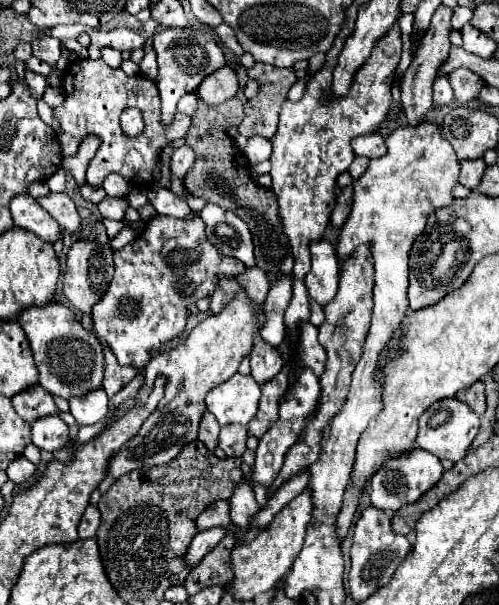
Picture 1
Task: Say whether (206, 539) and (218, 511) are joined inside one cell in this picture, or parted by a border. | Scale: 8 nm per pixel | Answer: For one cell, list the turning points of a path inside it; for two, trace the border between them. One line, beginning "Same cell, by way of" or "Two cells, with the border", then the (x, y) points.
Two cells, with the border (198, 531), (214, 527), (231, 528)

